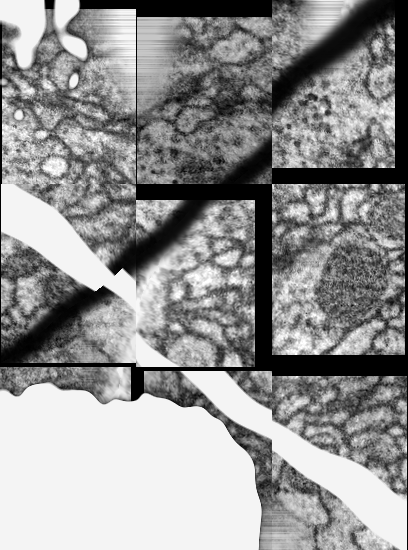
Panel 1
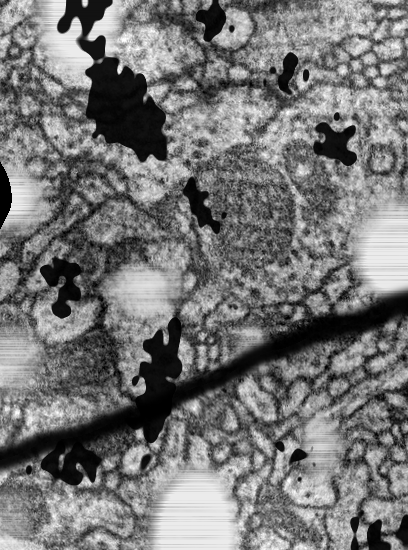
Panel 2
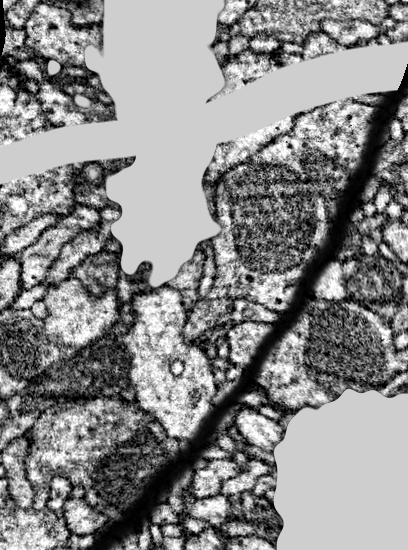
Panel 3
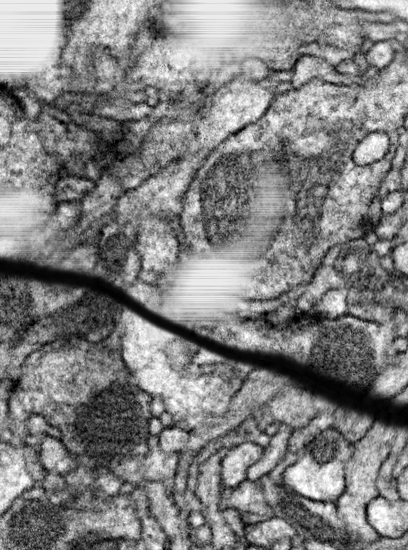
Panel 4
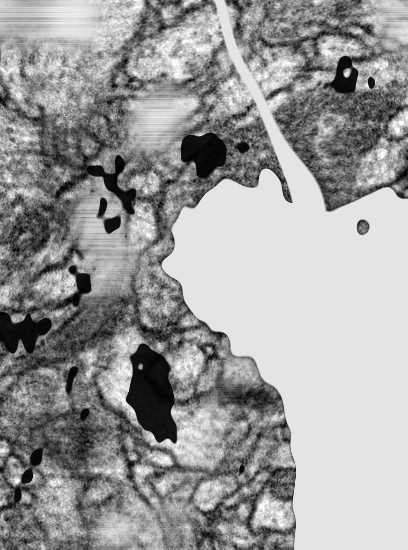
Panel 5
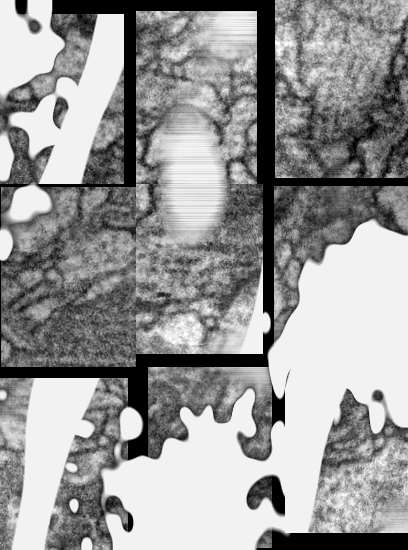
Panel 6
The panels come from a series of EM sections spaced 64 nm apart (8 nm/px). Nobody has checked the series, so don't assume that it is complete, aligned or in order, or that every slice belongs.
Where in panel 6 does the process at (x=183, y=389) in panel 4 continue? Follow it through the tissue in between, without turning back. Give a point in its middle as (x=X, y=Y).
(x=68, y=70)

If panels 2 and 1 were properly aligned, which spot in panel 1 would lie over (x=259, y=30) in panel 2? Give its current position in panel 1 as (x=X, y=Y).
(x=271, y=53)

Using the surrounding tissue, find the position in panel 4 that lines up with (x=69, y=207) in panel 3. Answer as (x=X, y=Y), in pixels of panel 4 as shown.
(x=51, y=205)

